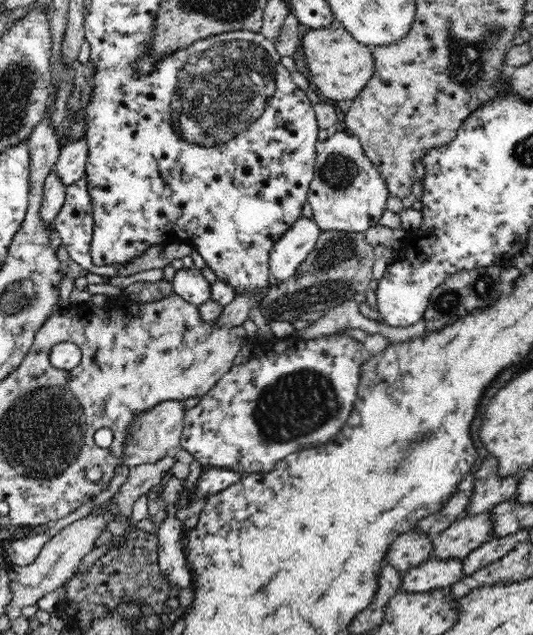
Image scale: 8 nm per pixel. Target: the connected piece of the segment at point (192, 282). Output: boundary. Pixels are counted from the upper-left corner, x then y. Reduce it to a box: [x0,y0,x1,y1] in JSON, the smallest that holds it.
[172,267,212,307]

